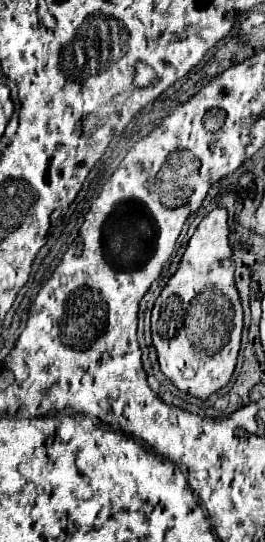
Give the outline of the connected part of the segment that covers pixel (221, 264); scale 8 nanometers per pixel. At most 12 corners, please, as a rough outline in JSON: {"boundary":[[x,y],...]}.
{"boundary":[[227,209],[195,229],[151,311],[161,373],[229,383],[243,309]]}

